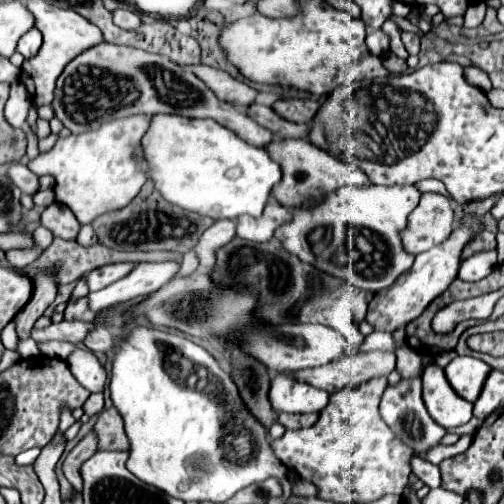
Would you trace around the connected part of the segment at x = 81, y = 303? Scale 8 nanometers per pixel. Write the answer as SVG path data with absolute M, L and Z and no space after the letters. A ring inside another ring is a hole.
M78 299L78 301L68 301L66 311L64 311L64 319L66 321L94 321L94 313L88 309L88 299Z

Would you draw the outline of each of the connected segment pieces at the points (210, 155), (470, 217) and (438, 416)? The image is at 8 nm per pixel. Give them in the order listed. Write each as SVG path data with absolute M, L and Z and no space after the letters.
M156 115L152 125L142 141L144 155L150 163L150 179L156 183L156 189L162 197L186 211L196 211L212 219L238 219L240 215L260 217L264 207L274 201L272 189L280 183L282 171L276 161L268 155L266 149L254 147L240 139L228 127L222 127L214 119L188 119L180 115Z
M466 213L460 219L458 227L452 231L452 235L444 243L432 247L426 253L416 255L414 265L404 275L400 275L400 279L396 279L396 283L388 291L383 290L374 295L369 303L368 315L366 315L368 323L376 331L394 331L398 327L404 327L412 319L416 319L430 305L430 301L434 301L438 295L442 295L442 291L448 289L450 283L458 277L462 253L464 253L466 245L472 241L472 237L480 231L484 231L484 219L474 213Z
M436 361L428 363L422 373L422 399L430 417L444 429L454 429L472 419L472 403L458 397L452 385L448 383L444 369Z

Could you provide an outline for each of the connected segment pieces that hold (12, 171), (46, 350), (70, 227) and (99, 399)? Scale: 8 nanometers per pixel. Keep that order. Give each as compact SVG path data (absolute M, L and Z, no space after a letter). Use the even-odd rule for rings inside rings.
M22 161L10 163L8 167L8 177L12 179L12 183L16 187L20 187L20 191L34 195L38 189L38 175L34 175Z
M48 341L48 343L38 343L38 349L44 353L44 355L50 355L50 357L58 357L58 359L66 359L74 349L76 345L74 343L60 343L60 341Z
M52 203L50 207L46 207L40 217L40 223L46 229L50 229L54 237L62 237L62 239L74 239L80 229L80 223L72 215L72 211L68 211L68 207L60 203Z
M92 393L88 399L86 399L86 403L82 405L82 409L84 409L84 413L86 415L98 415L102 409L104 409L104 395L102 393Z

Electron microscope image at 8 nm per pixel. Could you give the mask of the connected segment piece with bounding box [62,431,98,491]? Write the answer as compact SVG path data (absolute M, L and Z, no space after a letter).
M90 431L68 455L66 455L66 459L64 459L64 463L62 463L62 471L64 471L64 475L66 475L66 479L70 481L70 485L72 485L72 489L74 491L82 491L82 479L80 479L80 467L82 467L82 463L92 455L92 453L96 453L96 435Z

